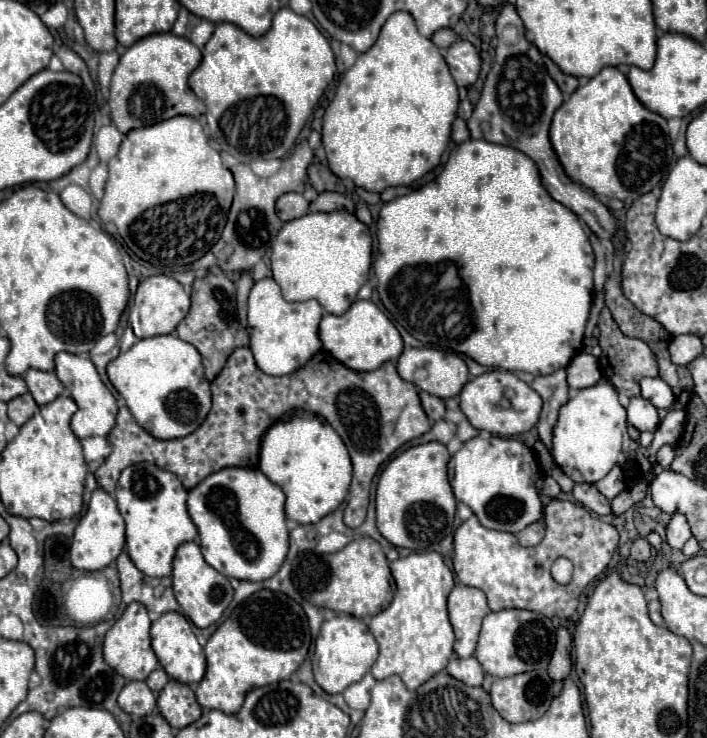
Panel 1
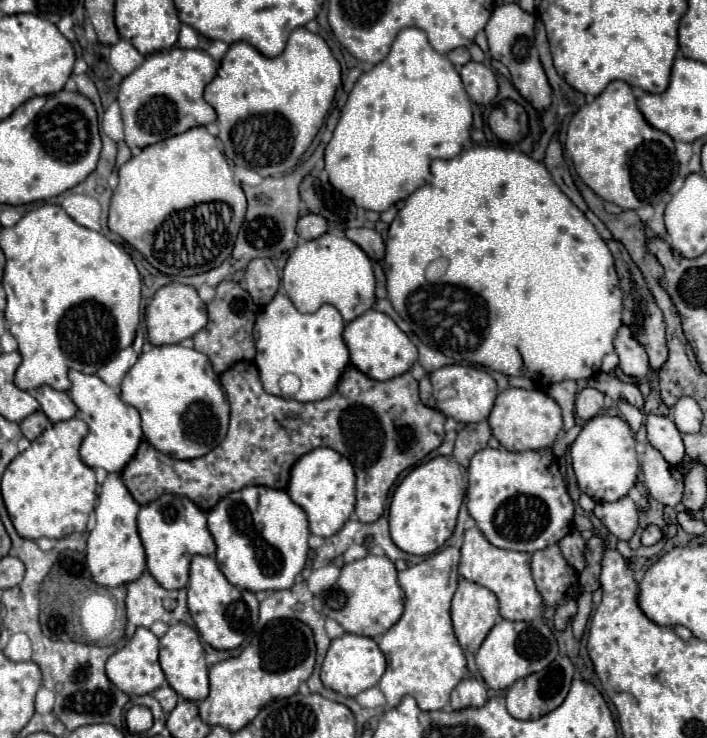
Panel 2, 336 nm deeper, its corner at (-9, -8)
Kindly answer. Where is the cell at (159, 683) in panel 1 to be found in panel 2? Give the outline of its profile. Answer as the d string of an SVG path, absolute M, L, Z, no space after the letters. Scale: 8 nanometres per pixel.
M164 684L162 688L158 688L154 694L152 694L158 702L160 702L160 706L162 706L162 710L168 714L168 712L172 712L172 708L176 708L176 704L178 704L178 694L168 686L168 684Z

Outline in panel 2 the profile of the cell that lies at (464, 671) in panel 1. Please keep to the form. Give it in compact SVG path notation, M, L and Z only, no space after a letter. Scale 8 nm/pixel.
M464 678L454 690L452 690L452 710L460 710L460 708L480 708L484 706L488 700L486 696L486 688L480 680L476 678Z

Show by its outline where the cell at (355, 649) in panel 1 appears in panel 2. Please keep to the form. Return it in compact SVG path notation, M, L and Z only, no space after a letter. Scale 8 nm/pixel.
M344 634L336 640L332 640L324 664L322 664L322 682L326 688L332 688L334 692L342 696L356 696L362 690L368 690L378 684L386 670L386 658L380 652L378 644L372 638L356 636L356 634Z

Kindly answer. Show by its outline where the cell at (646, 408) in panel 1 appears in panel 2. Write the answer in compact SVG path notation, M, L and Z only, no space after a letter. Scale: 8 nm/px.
M650 414L646 418L646 428L648 428L648 442L664 456L664 460L670 466L678 466L684 462L686 452L682 434L678 432L672 418Z

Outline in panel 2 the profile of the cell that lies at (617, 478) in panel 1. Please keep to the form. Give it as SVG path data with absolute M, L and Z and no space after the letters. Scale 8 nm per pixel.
M630 496L616 502L598 502L594 514L618 540L630 540L638 528L638 508Z

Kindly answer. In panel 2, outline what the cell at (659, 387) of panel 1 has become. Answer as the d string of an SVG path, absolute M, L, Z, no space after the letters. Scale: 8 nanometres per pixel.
M598 372L596 376L592 376L592 380L588 380L588 384L592 388L600 390L602 394L610 396L614 402L626 400L628 404L632 404L636 408L642 408L644 406L644 398L642 398L642 394L640 394L640 390L638 390L636 384L622 382L616 376L610 376L606 372Z

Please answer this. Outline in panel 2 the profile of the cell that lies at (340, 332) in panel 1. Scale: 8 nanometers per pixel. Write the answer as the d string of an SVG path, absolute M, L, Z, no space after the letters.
M368 310L356 320L346 324L344 330L344 342L350 350L350 360L352 364L362 370L366 376L374 380L390 380L396 378L412 368L412 364L418 358L416 346L410 342L410 338L394 324L390 316L378 310Z

